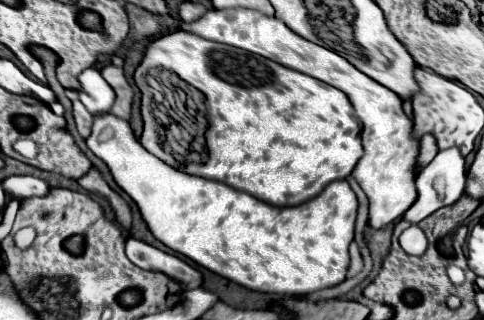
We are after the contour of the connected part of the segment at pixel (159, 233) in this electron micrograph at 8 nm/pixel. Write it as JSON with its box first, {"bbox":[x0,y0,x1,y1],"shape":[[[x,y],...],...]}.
{"bbox":[80,67,358,297],"shape":[[[96,67],[84,69],[80,73],[80,83],[82,83],[80,101],[94,115],[92,135],[86,139],[90,151],[108,165],[118,187],[126,191],[138,205],[140,215],[146,221],[150,233],[158,241],[162,241],[166,247],[170,247],[176,253],[186,255],[188,259],[196,261],[198,265],[206,269],[212,269],[218,275],[224,275],[226,279],[238,285],[244,285],[252,291],[278,295],[278,297],[310,295],[314,291],[334,287],[346,279],[346,269],[350,263],[348,245],[354,239],[354,225],[356,225],[356,213],[358,213],[358,199],[354,191],[350,189],[348,181],[334,181],[326,185],[320,195],[316,195],[314,199],[302,205],[272,207],[226,183],[216,183],[210,179],[186,175],[166,165],[164,161],[148,153],[138,143],[128,121],[110,113],[112,103],[114,103],[114,91],[104,81],[104,77],[100,75]]]}

